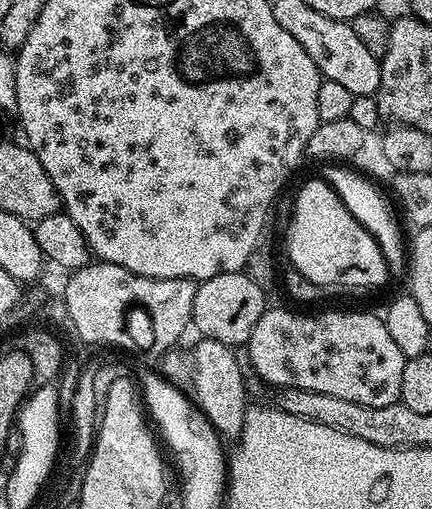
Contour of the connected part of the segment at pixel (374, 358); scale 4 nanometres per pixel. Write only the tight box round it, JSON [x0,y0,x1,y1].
[247,309,405,408]

